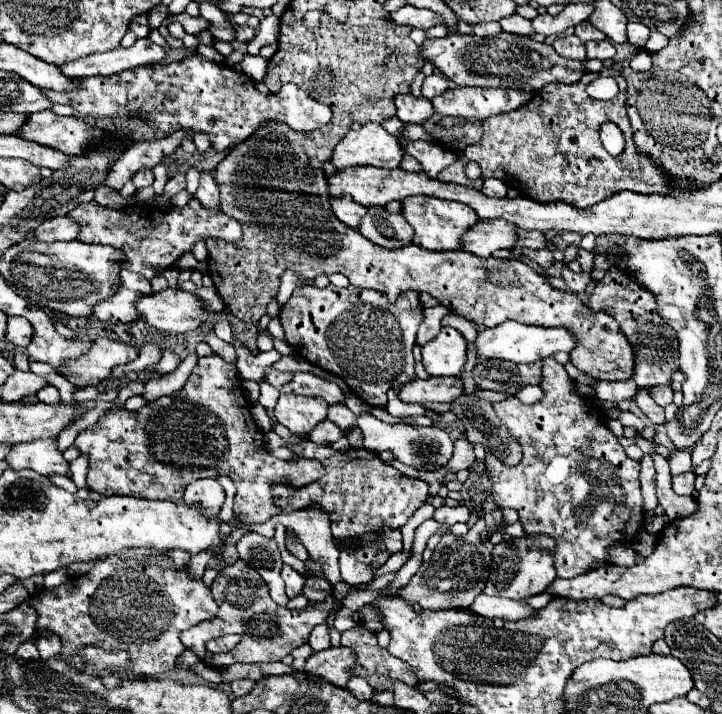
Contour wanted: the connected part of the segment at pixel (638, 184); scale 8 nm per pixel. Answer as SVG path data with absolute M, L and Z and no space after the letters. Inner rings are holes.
M612 68L612 78L618 82L620 92L612 100L596 100L586 94L586 84L590 84L598 74L586 72L576 84L548 84L528 104L492 116L484 120L484 136L478 144L466 148L462 158L440 172L442 182L452 182L468 188L482 188L486 178L500 178L508 182L510 188L520 190L520 194L540 200L540 202L566 202L576 208L594 206L616 192L630 190L636 194L660 194L670 196L676 192L672 188L672 178L668 172L656 166L650 156L640 156L632 140L632 128L626 114L626 80L620 70ZM604 122L614 122L624 138L626 148L620 156L610 156L598 136ZM474 160L482 176L470 180L464 174L464 166Z

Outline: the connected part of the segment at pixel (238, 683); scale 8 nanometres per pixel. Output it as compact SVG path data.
M234 680L230 682L230 688L232 688L232 694L240 698L240 696L246 696L254 688L254 682L252 680Z

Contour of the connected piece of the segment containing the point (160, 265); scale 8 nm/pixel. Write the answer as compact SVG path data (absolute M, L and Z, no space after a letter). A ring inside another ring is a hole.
M196 198L190 200L184 208L170 208L170 212L156 206L134 206L130 210L112 210L102 208L96 202L76 206L70 216L80 224L80 242L86 244L108 244L124 250L126 262L124 268L130 268L148 280L172 266L180 254L190 250L198 240L222 238L236 242L242 238L242 228L236 220L230 220L224 212L206 210Z

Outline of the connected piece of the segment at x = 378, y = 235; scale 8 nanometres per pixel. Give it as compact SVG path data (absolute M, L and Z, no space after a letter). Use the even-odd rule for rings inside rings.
M378 206L368 208L368 216L364 216L360 224L360 234L388 250L396 250L412 242L412 226L408 226L404 216L388 214Z

